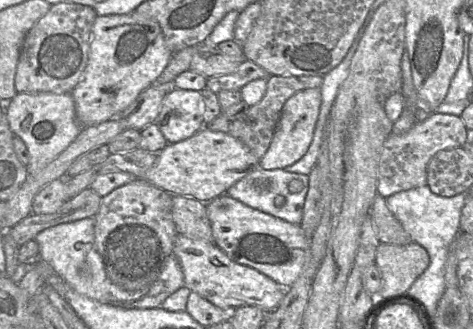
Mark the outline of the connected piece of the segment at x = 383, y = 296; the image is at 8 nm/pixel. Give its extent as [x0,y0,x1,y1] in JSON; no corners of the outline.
[375,242,430,302]

